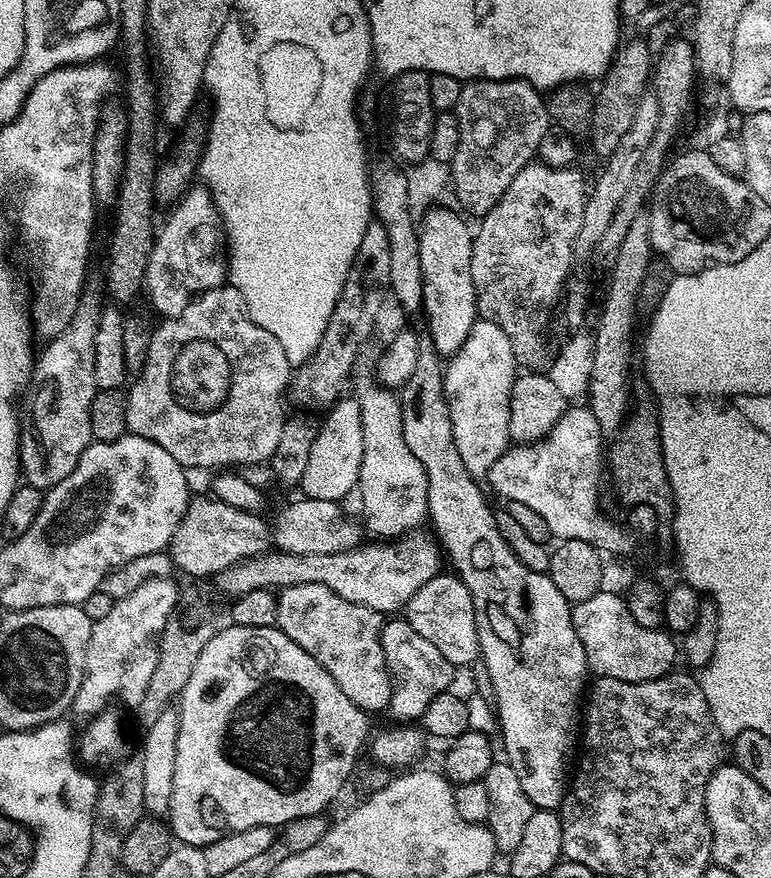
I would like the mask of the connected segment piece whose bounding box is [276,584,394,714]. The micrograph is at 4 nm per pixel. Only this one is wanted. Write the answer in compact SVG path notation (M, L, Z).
M295 584L283 589L276 601L276 624L310 658L314 658L342 686L342 694L365 713L387 709L392 701L394 676L384 657L380 632L386 620L381 613L350 602L325 584Z

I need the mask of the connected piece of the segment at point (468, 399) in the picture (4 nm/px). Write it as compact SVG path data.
M483 318L471 328L466 342L445 365L444 398L450 410L452 441L464 468L475 480L485 479L494 462L507 449L509 403L516 371L518 365L510 338L496 323Z

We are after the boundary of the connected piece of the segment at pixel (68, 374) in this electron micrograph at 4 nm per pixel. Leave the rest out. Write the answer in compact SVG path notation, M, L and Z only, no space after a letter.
M85 294L74 310L70 322L51 341L44 353L39 353L34 372L41 376L40 389L32 400L33 444L25 443L20 453L22 476L31 487L52 488L78 466L82 454L93 444L91 403L97 394L95 382L95 334L99 330L102 303L96 296Z

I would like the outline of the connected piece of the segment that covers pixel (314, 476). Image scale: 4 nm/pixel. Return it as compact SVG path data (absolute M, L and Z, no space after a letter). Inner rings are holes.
M346 396L337 399L327 411L327 418L317 429L310 460L300 481L301 492L307 499L338 502L359 485L361 460L364 457L365 440L359 401Z

